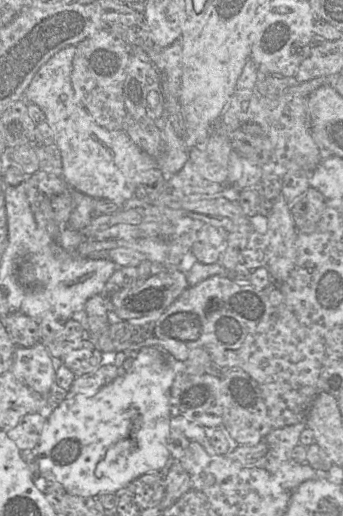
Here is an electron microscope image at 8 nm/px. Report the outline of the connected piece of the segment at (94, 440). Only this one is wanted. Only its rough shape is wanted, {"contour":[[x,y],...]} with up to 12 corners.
{"contour":[[145,347],[67,395],[21,457],[69,495],[170,465],[175,379]]}

